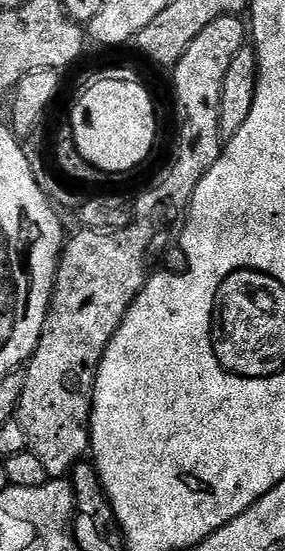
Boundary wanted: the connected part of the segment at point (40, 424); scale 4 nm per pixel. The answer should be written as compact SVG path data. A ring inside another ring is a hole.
M239 16L214 19L214 23L207 25L198 35L198 39L194 39L194 43L186 47L186 55L182 55L180 62L171 70L176 105L184 109L184 114L180 117L180 130L176 133L176 150L172 153L176 162L149 193L141 195L140 201L144 206L140 209L141 217L136 221L132 241L124 237L123 228L111 231L81 228L80 233L74 234L73 237L71 234L67 238L61 252L60 264L56 266L56 282L52 284L52 301L48 305L48 314L40 332L38 347L23 370L24 386L18 406L18 419L26 431L29 450L38 455L38 459L42 459L42 467L46 467L49 478L67 478L77 464L85 460L92 439L92 396L98 367L102 363L106 347L110 339L114 339L122 319L153 272L152 264L155 263L156 256L167 247L168 240L171 237L173 240L174 234L183 226L198 183L202 183L206 171L210 171L210 167L214 167L220 157L222 83L226 83L226 71L230 71L234 55L246 48L246 25L240 20Z

